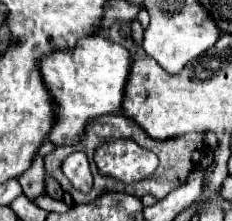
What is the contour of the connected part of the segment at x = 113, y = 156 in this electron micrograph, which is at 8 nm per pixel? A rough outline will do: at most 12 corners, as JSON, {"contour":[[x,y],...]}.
{"contour":[[134,141],[96,149],[102,175],[124,185],[148,179],[158,157]]}

